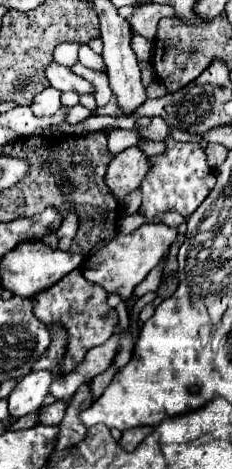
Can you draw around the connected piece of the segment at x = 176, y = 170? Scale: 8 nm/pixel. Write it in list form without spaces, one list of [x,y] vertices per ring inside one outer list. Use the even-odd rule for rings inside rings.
[[[173,137],[165,139],[165,151],[161,155],[149,157],[151,169],[141,183],[141,195],[143,203],[139,213],[153,221],[155,217],[161,217],[167,211],[177,211],[183,217],[189,217],[211,193],[215,185],[215,173],[205,161],[205,151],[199,143],[179,143]]]

